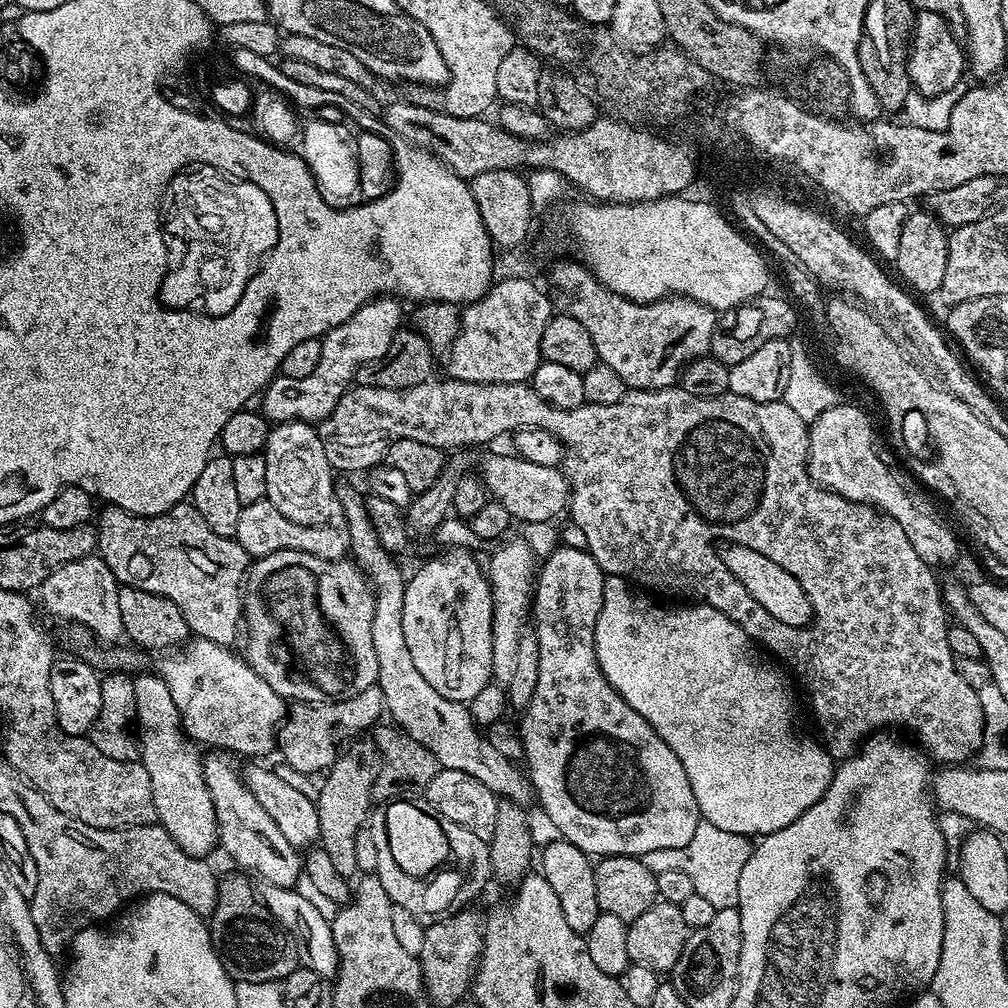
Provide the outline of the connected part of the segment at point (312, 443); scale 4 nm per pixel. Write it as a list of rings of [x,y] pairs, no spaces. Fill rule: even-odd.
[[[285,420],[277,423],[269,431],[266,441],[266,461],[263,478],[267,484],[266,498],[278,510],[278,514],[286,514],[290,522],[299,524],[327,525],[332,515],[338,512],[338,484],[332,481],[334,469],[326,458],[326,450],[322,446],[317,429],[311,423],[301,420]]]

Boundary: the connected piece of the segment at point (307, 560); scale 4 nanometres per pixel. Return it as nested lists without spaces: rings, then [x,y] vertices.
[[[283,548],[274,554],[266,554],[251,561],[246,577],[246,583],[242,588],[242,599],[244,601],[244,611],[242,613],[242,628],[246,635],[244,640],[243,659],[274,690],[279,696],[283,696],[285,701],[299,702],[304,706],[313,704],[331,704],[337,700],[349,700],[354,694],[362,690],[373,687],[376,684],[376,675],[378,674],[378,658],[374,658],[374,641],[370,634],[370,626],[374,623],[374,602],[376,597],[366,579],[365,573],[351,559],[343,560],[323,560],[314,554],[306,554],[298,550]]]

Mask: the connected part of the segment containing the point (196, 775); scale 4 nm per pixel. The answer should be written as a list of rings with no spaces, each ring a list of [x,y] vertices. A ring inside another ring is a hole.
[[[159,674],[137,675],[134,679],[134,692],[136,722],[140,737],[140,760],[150,774],[156,820],[172,835],[174,842],[178,842],[178,846],[182,846],[182,850],[186,850],[188,856],[207,857],[209,855],[207,852],[212,847],[217,847],[220,827],[217,824],[215,804],[204,777],[204,760],[202,753],[199,752],[201,749],[193,743],[188,733],[185,732],[183,724],[180,723],[178,706],[174,706],[174,698],[170,698],[170,686],[166,686],[166,682]]]

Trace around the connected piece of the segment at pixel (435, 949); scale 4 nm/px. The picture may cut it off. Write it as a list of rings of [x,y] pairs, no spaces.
[[[456,910],[445,918],[429,923],[424,929],[424,941],[418,957],[424,990],[433,1005],[456,1004],[469,995],[480,951],[484,949],[485,917],[472,910]]]

